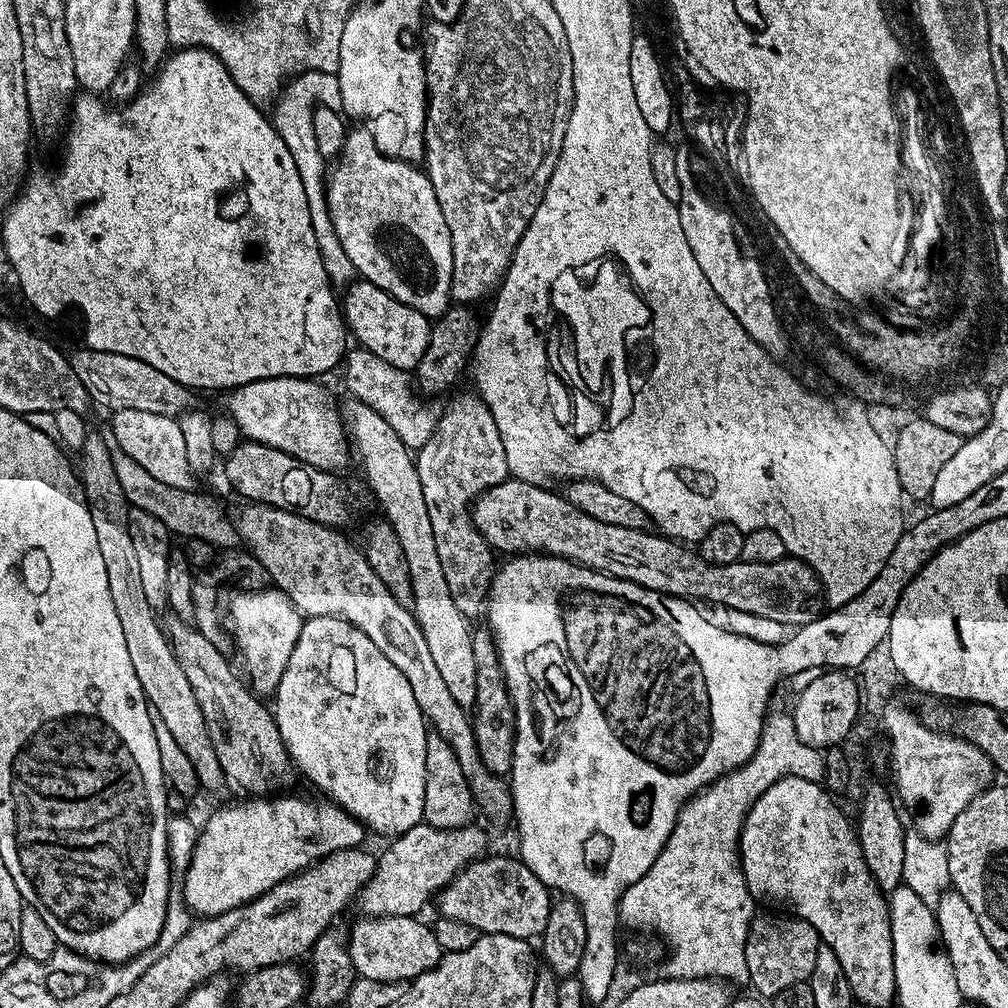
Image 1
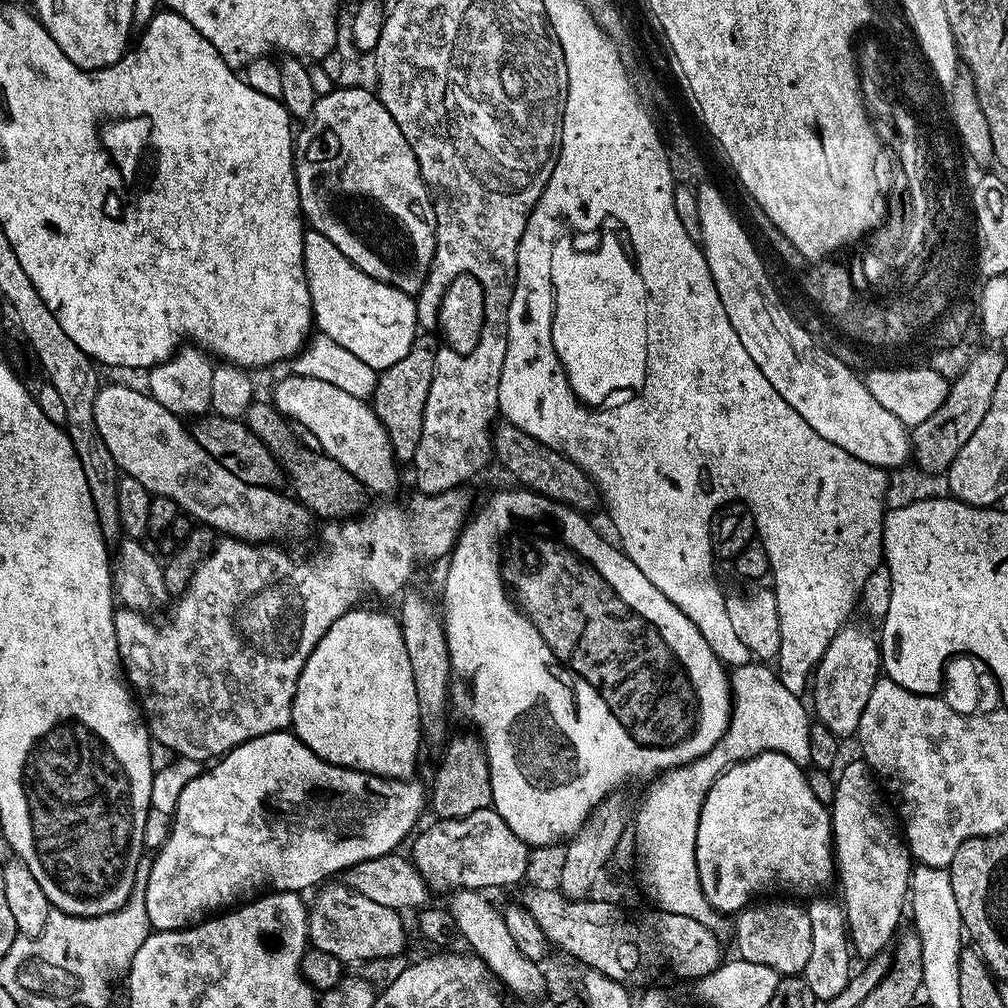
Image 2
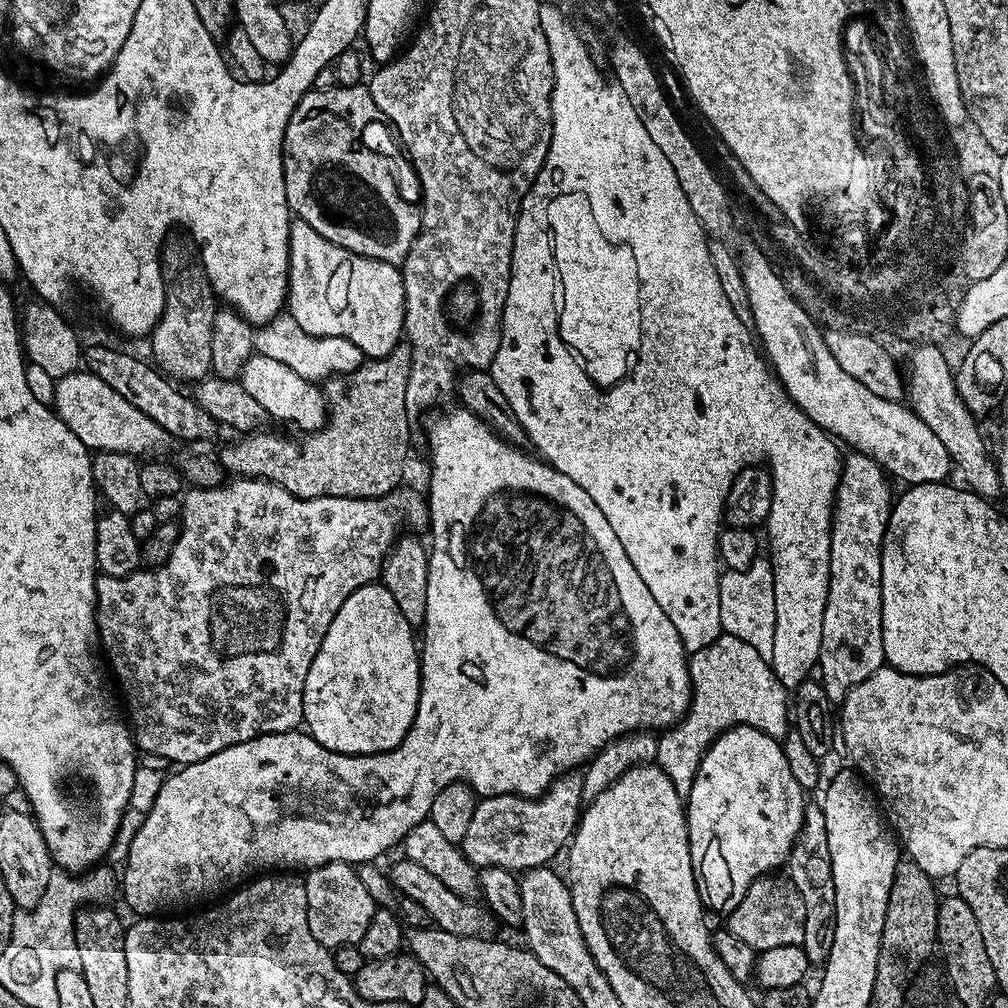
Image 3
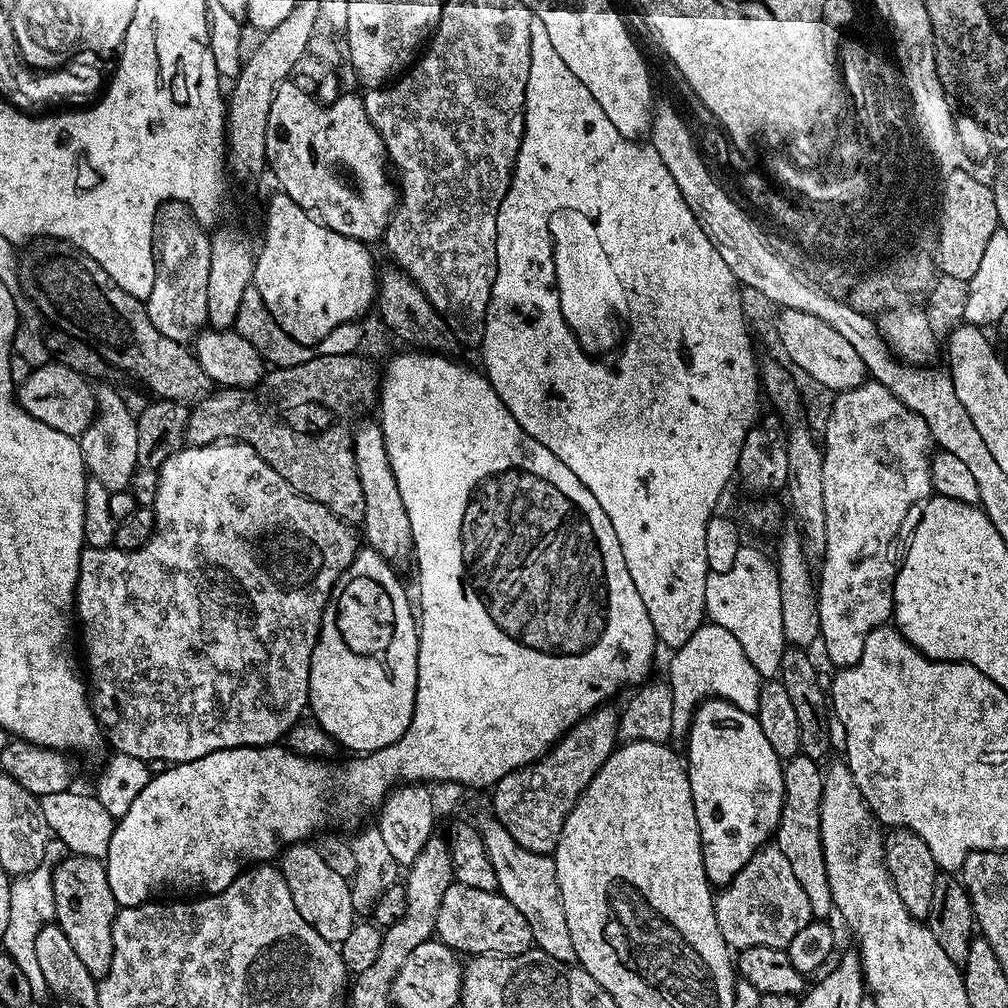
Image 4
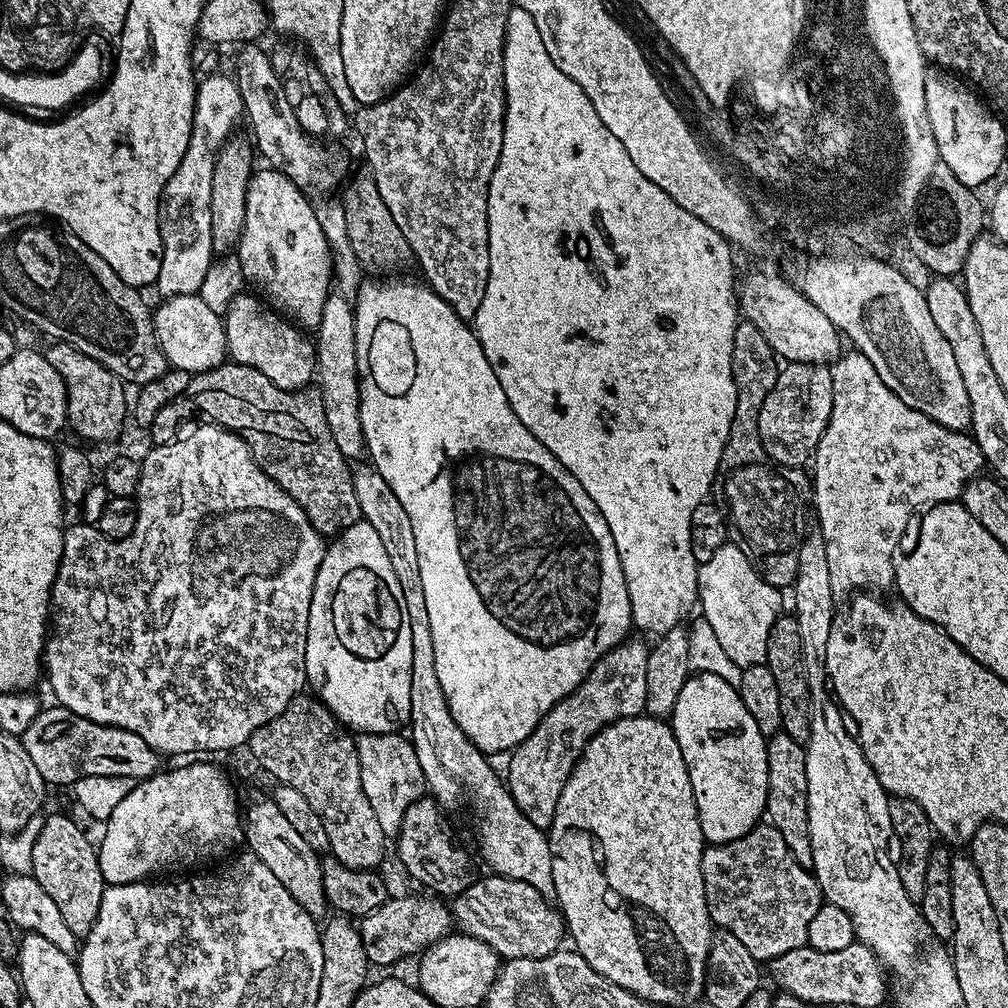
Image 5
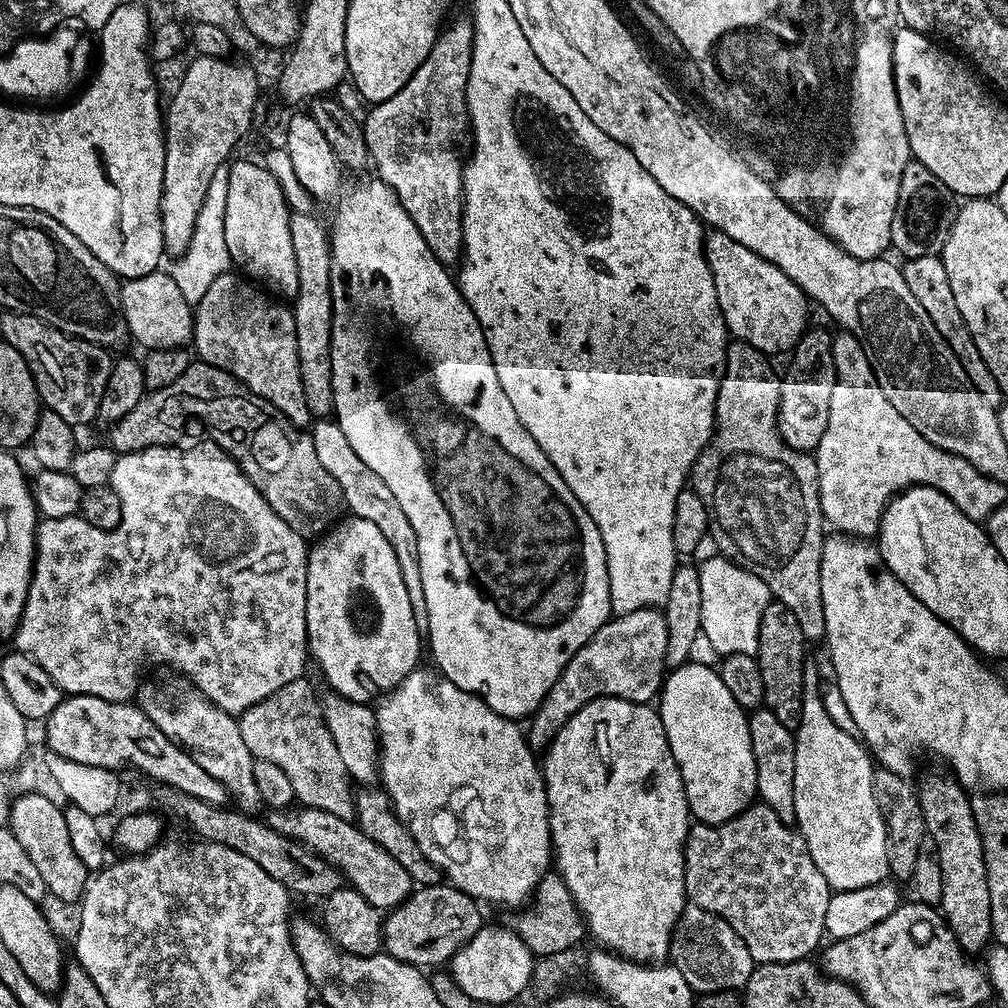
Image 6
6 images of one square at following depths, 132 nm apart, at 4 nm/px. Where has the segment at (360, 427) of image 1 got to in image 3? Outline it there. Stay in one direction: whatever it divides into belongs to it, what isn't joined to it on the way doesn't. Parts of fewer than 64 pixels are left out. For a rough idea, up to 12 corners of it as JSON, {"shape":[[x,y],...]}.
{"shape":[[253,354],[240,384],[269,417],[323,428],[319,383]]}

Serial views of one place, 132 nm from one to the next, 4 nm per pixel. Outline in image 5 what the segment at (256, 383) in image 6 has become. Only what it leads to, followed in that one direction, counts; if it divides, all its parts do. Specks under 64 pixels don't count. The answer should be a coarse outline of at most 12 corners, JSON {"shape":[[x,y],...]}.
{"shape":[[259,295],[223,313],[228,356],[287,392],[313,383],[316,346]]}

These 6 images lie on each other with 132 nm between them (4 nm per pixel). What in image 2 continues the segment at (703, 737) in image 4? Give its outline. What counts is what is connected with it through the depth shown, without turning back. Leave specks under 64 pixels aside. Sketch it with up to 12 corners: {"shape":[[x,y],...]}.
{"shape":[[763,752],[710,786],[696,865],[721,914],[833,883],[832,817]]}

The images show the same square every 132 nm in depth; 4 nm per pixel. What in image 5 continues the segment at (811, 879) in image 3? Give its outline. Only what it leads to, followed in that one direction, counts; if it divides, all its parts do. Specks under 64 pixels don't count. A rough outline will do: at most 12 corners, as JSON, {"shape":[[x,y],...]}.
{"shape":[[768,740],[767,819],[812,863],[805,745]]}

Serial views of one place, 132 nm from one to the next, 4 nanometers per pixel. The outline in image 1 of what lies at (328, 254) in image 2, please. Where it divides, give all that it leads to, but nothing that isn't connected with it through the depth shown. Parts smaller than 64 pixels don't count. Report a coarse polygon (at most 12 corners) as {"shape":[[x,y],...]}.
{"shape":[[363,278],[343,297],[355,343],[414,370],[429,317]]}

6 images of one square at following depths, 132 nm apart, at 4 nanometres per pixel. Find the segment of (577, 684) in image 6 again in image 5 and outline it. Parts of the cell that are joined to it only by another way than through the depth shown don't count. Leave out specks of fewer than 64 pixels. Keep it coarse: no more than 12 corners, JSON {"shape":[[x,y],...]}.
{"shape":[[647,643],[605,654],[508,760],[506,783],[552,825],[595,732],[646,709]]}

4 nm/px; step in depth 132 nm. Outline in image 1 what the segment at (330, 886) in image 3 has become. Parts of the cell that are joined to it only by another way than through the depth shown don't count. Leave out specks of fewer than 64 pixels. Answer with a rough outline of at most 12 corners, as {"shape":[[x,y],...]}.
{"shape":[[415,915],[360,918],[357,977],[411,982],[442,955]]}

